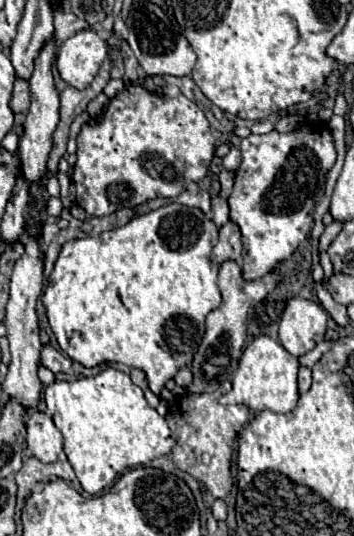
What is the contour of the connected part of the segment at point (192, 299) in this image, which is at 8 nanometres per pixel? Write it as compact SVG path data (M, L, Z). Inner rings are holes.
M169 203L151 213L133 217L127 225L113 231L65 243L43 293L43 305L59 347L85 367L115 361L143 369L149 389L159 395L181 367L191 365L205 335L205 317L221 303L217 265L211 255L217 235L217 225L207 219L201 209Z

